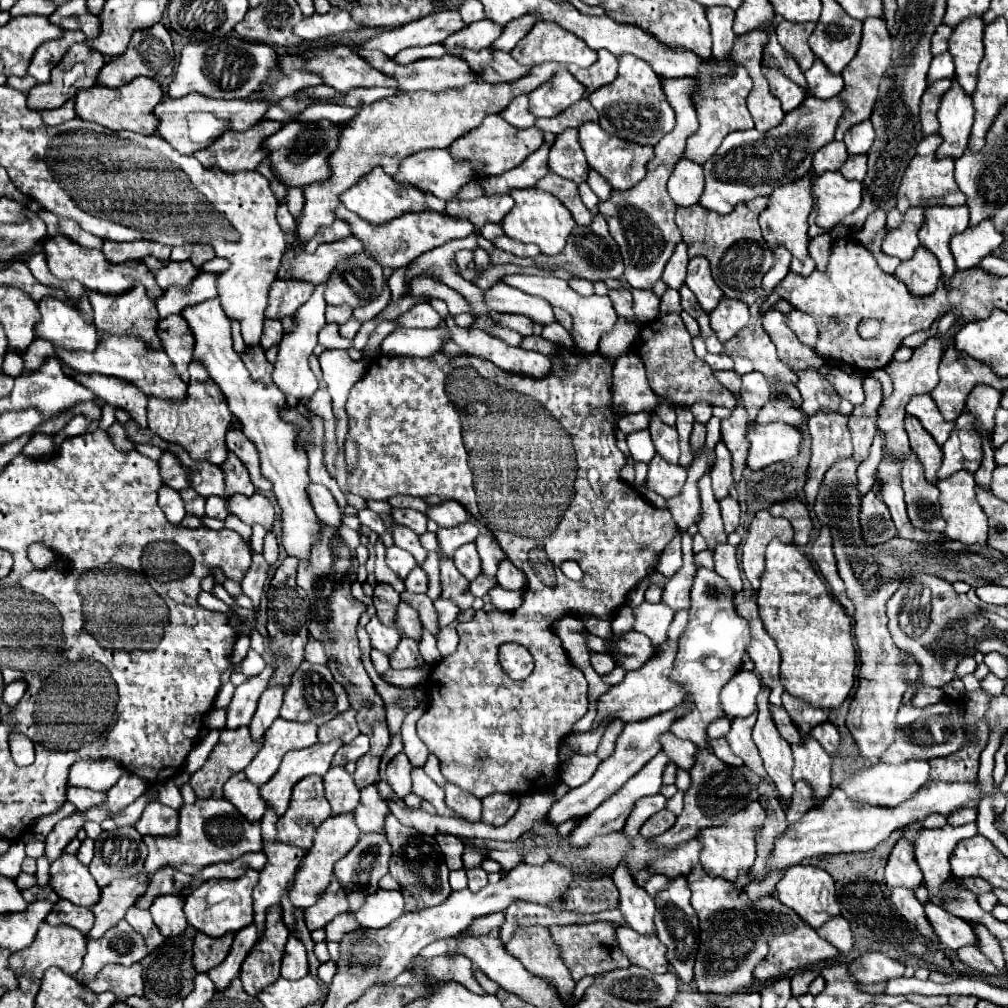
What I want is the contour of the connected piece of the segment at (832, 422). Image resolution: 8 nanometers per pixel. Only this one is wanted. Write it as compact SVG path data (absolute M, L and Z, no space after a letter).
M821 411L809 417L809 433L811 433L811 463L809 463L809 479L805 485L805 497L809 505L813 505L817 489L825 471L839 459L849 457L851 449L851 433L847 429L847 415Z

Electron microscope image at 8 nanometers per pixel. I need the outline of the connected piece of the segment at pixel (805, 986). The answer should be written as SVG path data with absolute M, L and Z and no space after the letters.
M803 971L803 973L793 975L793 979L791 979L791 991L793 991L793 997L799 999L801 995L805 995L805 993L809 991L809 983L811 983L817 975L819 975L817 971Z

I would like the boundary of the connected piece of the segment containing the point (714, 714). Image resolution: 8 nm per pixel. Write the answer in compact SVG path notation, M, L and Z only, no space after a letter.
M697 565L697 573L693 577L691 587L689 625L681 635L681 639L677 641L679 651L671 671L671 679L685 685L687 689L685 701L693 701L693 709L675 721L671 725L671 731L681 739L693 741L699 749L709 747L707 729L713 721L725 715L719 699L721 689L741 669L741 657L747 653L751 637L749 623L737 613L733 597L735 597L733 589L717 571Z

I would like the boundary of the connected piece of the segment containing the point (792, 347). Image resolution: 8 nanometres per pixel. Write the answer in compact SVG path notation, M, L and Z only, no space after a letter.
M767 311L763 315L763 329L771 337L771 341L777 347L777 355L789 365L789 367L821 367L825 361L807 345L803 345L797 335L787 325L787 315L781 311Z

